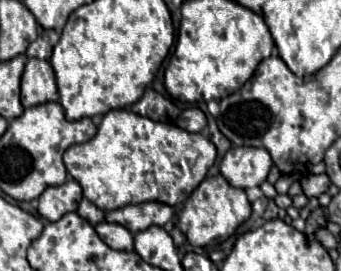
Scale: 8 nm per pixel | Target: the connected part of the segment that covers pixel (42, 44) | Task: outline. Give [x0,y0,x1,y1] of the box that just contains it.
[26,29,60,59]

